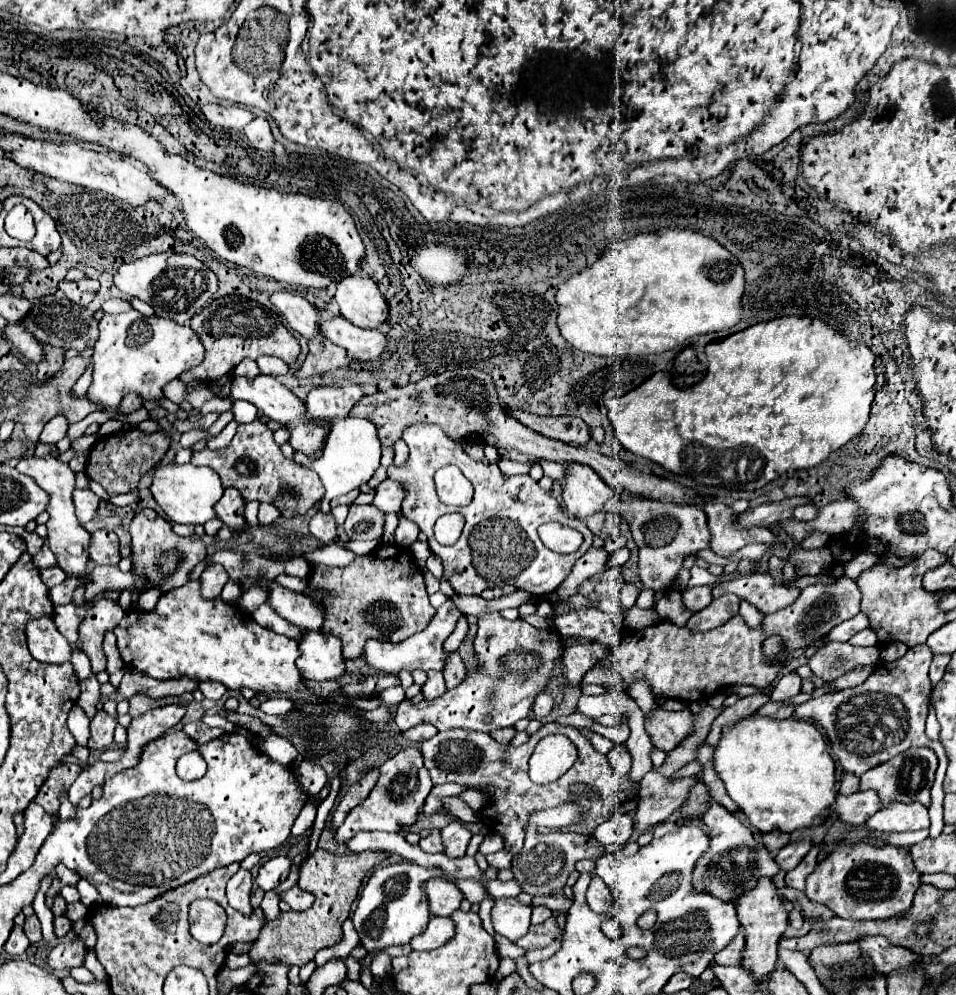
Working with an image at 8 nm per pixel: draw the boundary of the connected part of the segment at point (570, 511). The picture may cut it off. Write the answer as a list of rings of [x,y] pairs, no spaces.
[[[565,463],[565,477],[559,479],[559,485],[565,513],[581,521],[601,511],[603,503],[617,495],[597,473],[579,463]]]

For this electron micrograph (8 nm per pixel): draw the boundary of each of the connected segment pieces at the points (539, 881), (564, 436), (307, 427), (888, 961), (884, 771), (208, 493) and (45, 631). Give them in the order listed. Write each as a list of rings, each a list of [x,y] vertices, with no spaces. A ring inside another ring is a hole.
[[[535,829],[527,831],[525,847],[521,853],[513,857],[511,871],[517,879],[517,883],[523,887],[525,893],[531,895],[557,895],[569,877],[569,873],[575,869],[575,863],[581,859],[597,859],[605,853],[605,847],[597,843],[591,835],[579,835],[579,833],[547,833],[539,835]]]
[[[507,409],[507,413],[543,437],[581,447],[587,447],[591,441],[589,427],[579,417],[539,417],[521,409]]]
[[[257,375],[257,377],[233,377],[233,385],[231,385],[231,397],[233,399],[245,399],[249,403],[253,403],[257,409],[261,409],[267,417],[285,423],[285,427],[291,431],[291,439],[289,445],[295,451],[303,451],[305,455],[311,455],[319,449],[323,449],[323,441],[329,435],[329,427],[321,427],[321,425],[313,425],[311,419],[307,417],[307,407],[303,401],[299,401],[285,385],[281,385],[275,377],[271,375]]]
[[[881,935],[859,937],[857,943],[861,947],[861,953],[871,959],[871,963],[879,973],[889,975],[893,969],[899,969],[905,965],[917,965],[917,957],[913,951],[899,945],[891,945]]]
[[[917,747],[917,749],[907,749],[907,753],[899,753],[899,757],[893,757],[891,761],[885,761],[873,769],[869,769],[867,773],[861,775],[861,783],[859,789],[867,791],[867,789],[875,789],[879,793],[881,799],[881,807],[887,807],[895,801],[899,803],[923,803],[925,807],[929,807],[931,801],[931,785],[933,785],[933,775],[937,769],[937,755],[933,749],[927,747]]]
[[[191,463],[187,465],[159,465],[153,469],[153,483],[151,483],[151,493],[163,513],[167,515],[169,521],[175,523],[207,523],[209,519],[215,517],[215,503],[223,495],[223,487],[219,481],[219,475],[207,467],[195,467]]]
[[[37,617],[25,625],[27,647],[43,663],[65,663],[71,659],[71,647],[55,629],[51,617]]]

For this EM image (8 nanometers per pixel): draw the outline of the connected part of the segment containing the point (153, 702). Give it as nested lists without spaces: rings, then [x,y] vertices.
[[[135,693],[129,699],[129,715],[131,717],[141,717],[145,711],[155,709],[155,707],[163,707],[163,705],[169,705],[169,703],[179,703],[179,699],[177,697],[153,699],[153,697],[147,697],[147,693]]]

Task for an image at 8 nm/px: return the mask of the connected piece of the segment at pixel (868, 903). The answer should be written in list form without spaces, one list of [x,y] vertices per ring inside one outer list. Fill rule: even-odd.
[[[841,843],[809,875],[805,895],[815,903],[827,905],[843,919],[859,921],[861,915],[871,915],[871,919],[899,919],[911,909],[919,885],[919,871],[915,871],[907,849],[893,845],[873,847],[867,843]]]

